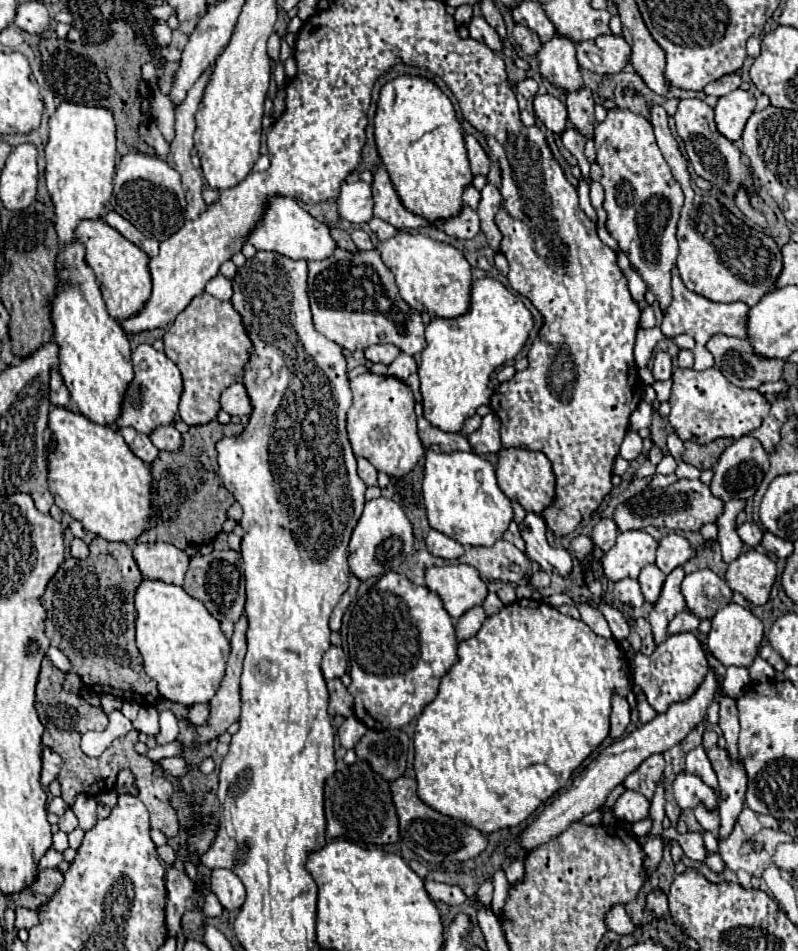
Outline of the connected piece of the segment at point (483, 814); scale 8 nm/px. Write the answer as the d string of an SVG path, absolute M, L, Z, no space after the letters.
M516 600L514 604L504 606L498 614L492 614L484 620L480 632L458 646L458 662L452 666L452 670L442 678L440 690L434 702L430 702L416 724L414 730L414 770L416 770L416 782L418 782L418 796L422 802L426 802L430 808L438 810L440 814L452 816L462 822L470 822L484 834L496 832L500 828L518 826L524 822L538 806L542 806L546 800L550 800L560 788L564 788L570 782L572 772L584 762L584 758L590 756L594 748L602 744L602 740L610 732L610 712L612 712L612 696L628 696L628 690L632 688L632 668L630 660L626 658L624 648L614 638L602 638L594 634L582 620L574 620L570 616L560 614L554 606L548 606L542 600Z

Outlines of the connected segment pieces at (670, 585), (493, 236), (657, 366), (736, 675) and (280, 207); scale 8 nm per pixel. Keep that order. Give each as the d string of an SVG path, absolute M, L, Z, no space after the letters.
M678 568L674 574L666 576L664 588L660 598L654 604L654 610L648 616L648 622L652 624L652 634L656 644L662 644L668 638L668 622L682 610L686 610L686 602L682 602L682 594L678 590L680 582L684 578L684 570Z
M486 184L482 190L480 190L482 198L480 198L480 204L478 204L478 216L482 220L482 230L490 242L490 246L494 250L498 250L498 244L500 244L500 230L496 228L494 224L494 214L500 210L500 204L502 204L502 196L498 192L496 186L492 184Z
M658 352L654 356L654 368L652 374L656 380L668 380L672 378L672 358L668 352Z
M730 666L726 670L724 682L720 686L720 694L728 696L728 698L738 698L744 694L744 690L750 686L750 676L748 676L748 668L744 666Z
M282 196L270 198L264 220L258 224L256 230L250 232L250 244L256 250L270 250L292 260L306 260L306 262L326 260L334 256L334 250L338 248L336 240L330 234L330 228L324 222L316 220L306 210L302 210L294 198L282 198Z

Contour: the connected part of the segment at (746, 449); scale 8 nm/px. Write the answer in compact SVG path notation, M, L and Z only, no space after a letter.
M742 436L740 440L734 440L734 444L722 452L718 464L714 466L714 478L710 482L710 490L722 502L728 502L734 498L748 500L758 490L768 466L770 466L768 452L762 448L762 444L758 440L754 440L752 436Z

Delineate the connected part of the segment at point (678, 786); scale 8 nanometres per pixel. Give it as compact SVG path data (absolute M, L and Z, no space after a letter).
M686 772L674 780L674 798L682 810L696 808L698 804L706 806L706 810L716 810L720 802L716 790L706 786L700 776L686 774Z

